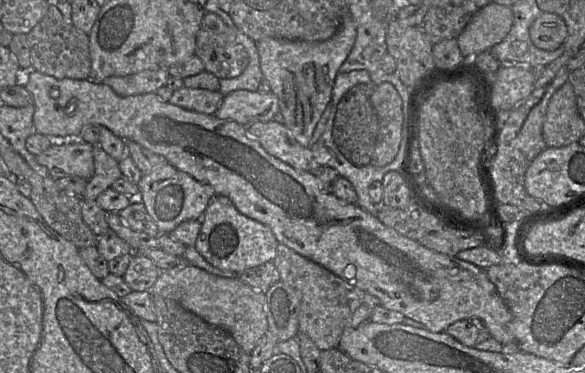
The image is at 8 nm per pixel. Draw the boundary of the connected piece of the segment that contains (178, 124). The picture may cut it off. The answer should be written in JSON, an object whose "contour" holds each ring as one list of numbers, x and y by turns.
{"contour":[[34,70,24,71,21,82,32,94,35,134,59,140,78,140,81,130,90,124,106,127,126,142,136,142,162,156,167,163,187,173,199,183,209,186,215,196,230,199,237,210,268,226,279,243,301,256,330,270,342,279,376,296,383,307,399,311,421,322,433,333,444,333,452,324,478,318,491,336,507,348,519,351,510,331,511,313,499,295,486,269,427,248,383,224,376,216,357,204,347,203,323,189,314,171,298,172,270,155,259,142,250,138,246,127,214,115,207,115,172,105,156,93,121,96,104,83,90,79,57,79]]}

